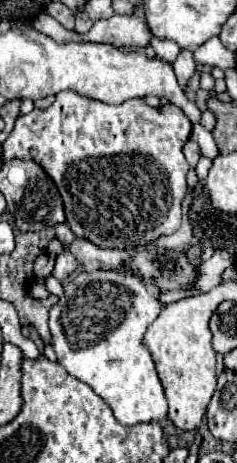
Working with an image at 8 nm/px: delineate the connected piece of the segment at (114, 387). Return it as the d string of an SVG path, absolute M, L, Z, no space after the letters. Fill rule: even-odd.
M78 271L64 283L64 295L50 309L52 347L60 365L100 395L122 425L164 421L168 401L154 359L144 345L146 327L160 315L162 303L144 281L122 271Z

